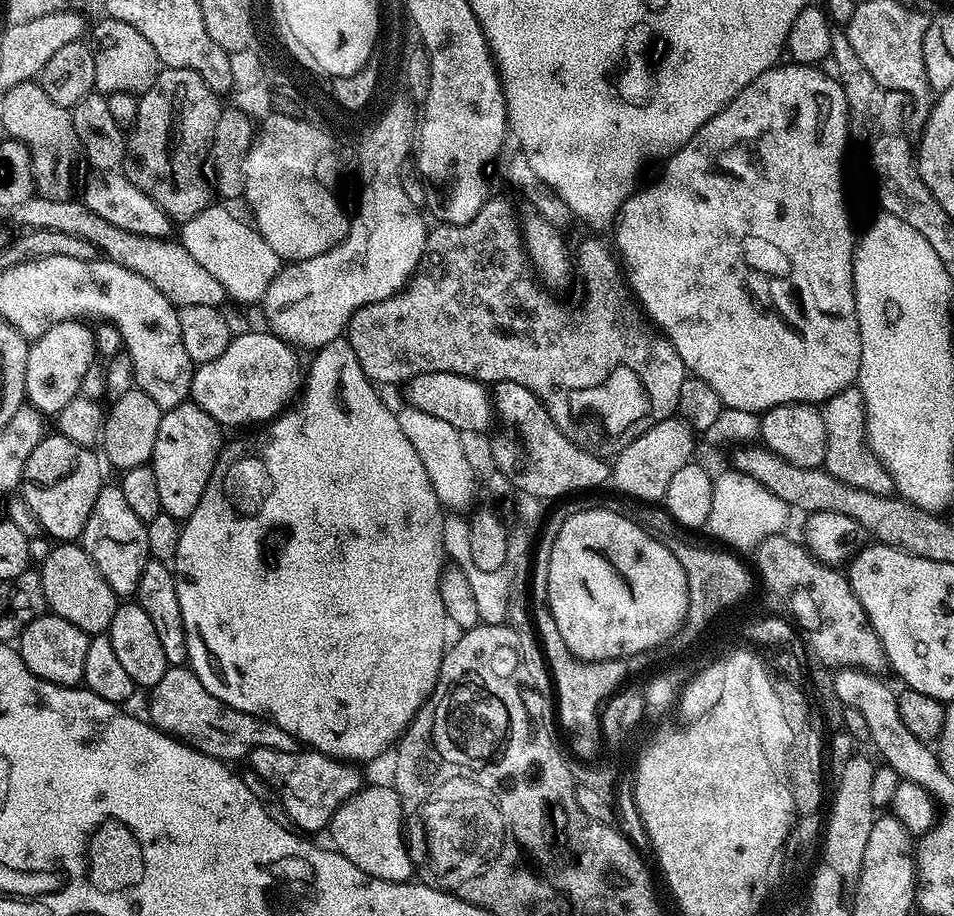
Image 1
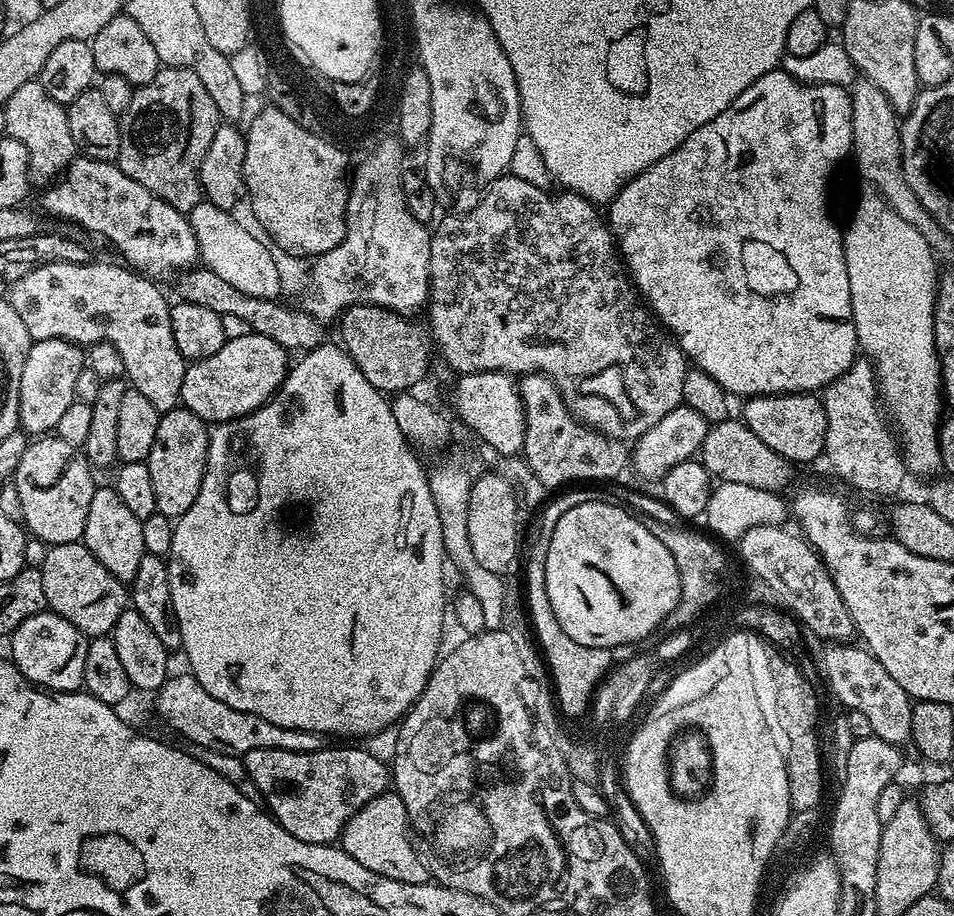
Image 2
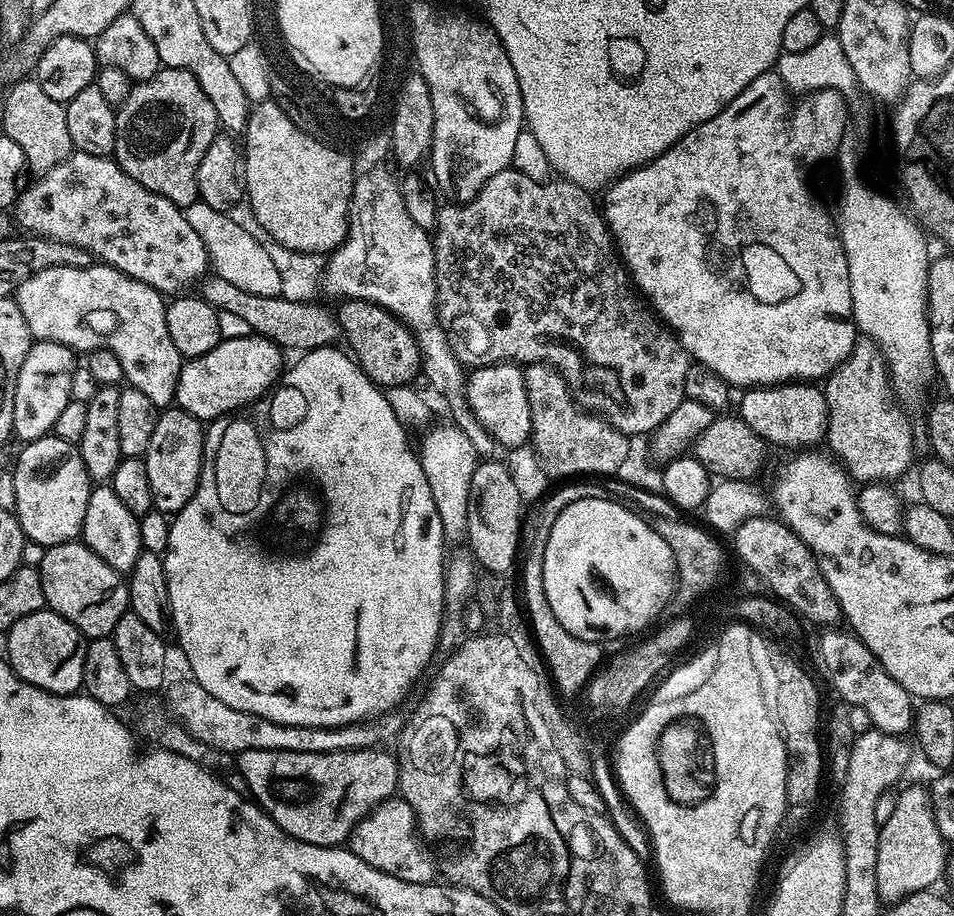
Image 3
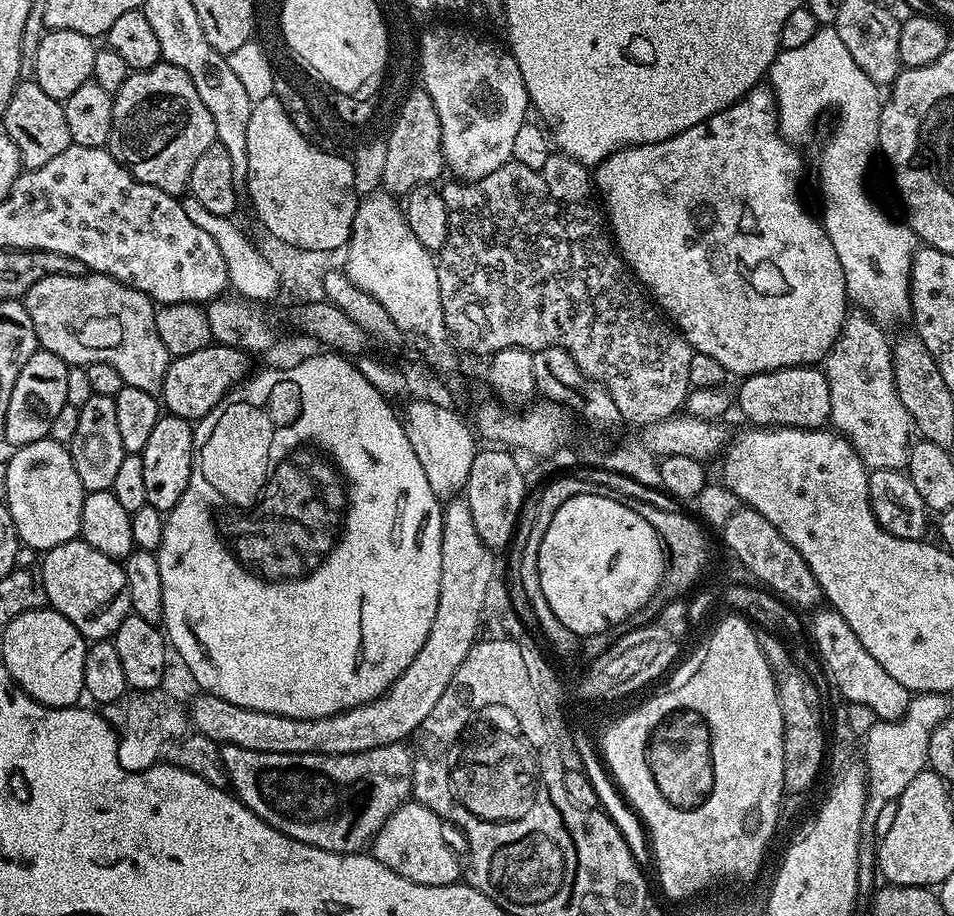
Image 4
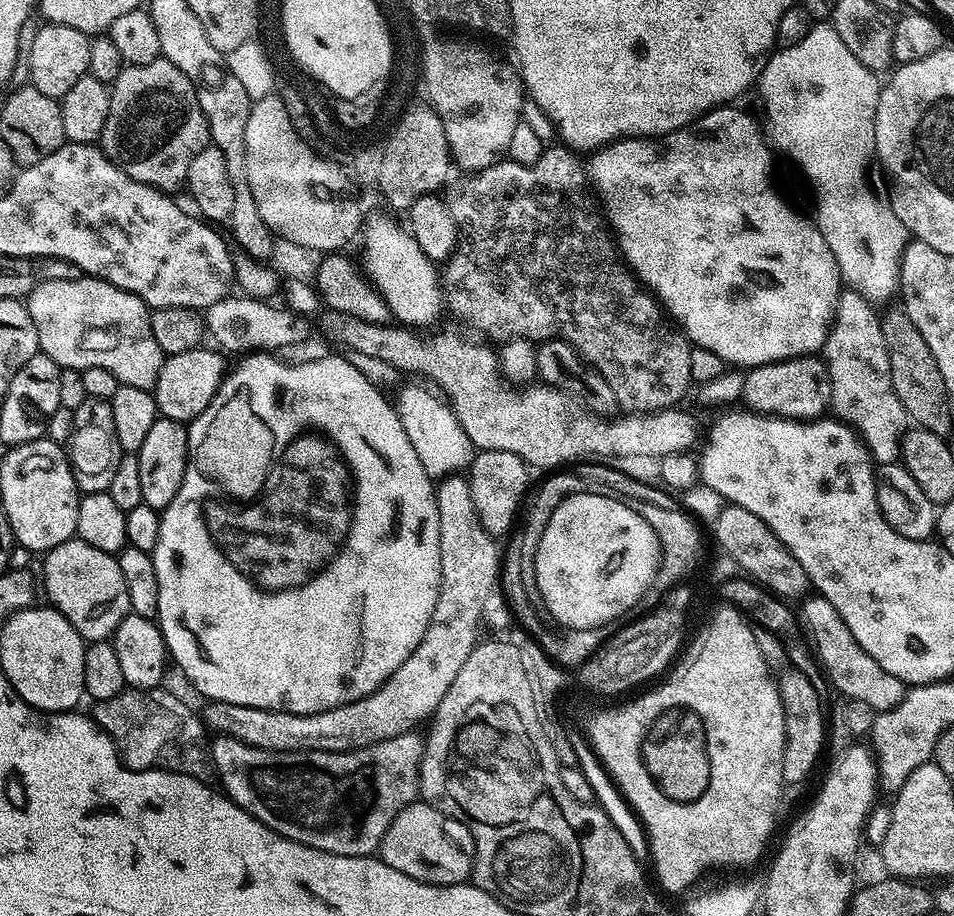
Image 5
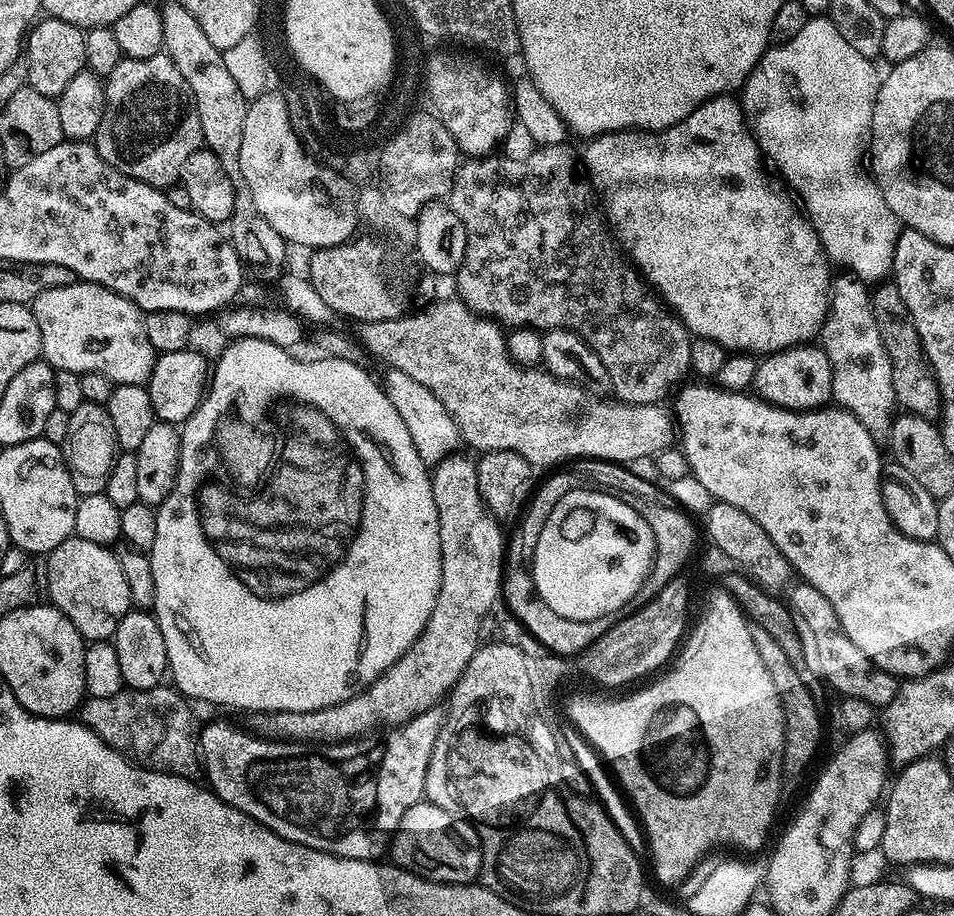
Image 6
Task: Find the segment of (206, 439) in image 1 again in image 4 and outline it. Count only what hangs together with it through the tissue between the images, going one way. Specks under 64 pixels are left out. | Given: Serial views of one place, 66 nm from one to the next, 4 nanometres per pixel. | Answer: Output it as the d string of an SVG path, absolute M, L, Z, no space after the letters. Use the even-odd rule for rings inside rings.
M171 414L161 415L158 426L154 426L146 442L144 451L139 453L142 458L142 475L146 486L146 504L154 506L159 512L165 514L172 511L172 507L178 502L178 498L182 498L190 482L192 462L197 448L198 436L194 431L193 421Z

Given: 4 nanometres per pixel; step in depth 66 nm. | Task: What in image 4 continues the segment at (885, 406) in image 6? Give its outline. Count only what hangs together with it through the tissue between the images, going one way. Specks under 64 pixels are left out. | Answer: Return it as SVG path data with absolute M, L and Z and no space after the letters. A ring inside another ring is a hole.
M860 310L853 311L851 314L844 317L842 330L838 334L834 346L829 350L827 356L825 356L822 361L822 371L826 378L826 382L830 386L830 414L828 415L828 419L831 427L851 442L852 449L859 454L861 462L864 463L864 467L869 470L873 468L877 468L878 470L894 470L895 468L903 469L908 462L908 449L914 440L914 427L911 415L902 404L902 401L898 396L898 390L895 386L894 366L892 365L892 344L890 343L889 337L884 337L884 332L885 329L877 324L871 316Z

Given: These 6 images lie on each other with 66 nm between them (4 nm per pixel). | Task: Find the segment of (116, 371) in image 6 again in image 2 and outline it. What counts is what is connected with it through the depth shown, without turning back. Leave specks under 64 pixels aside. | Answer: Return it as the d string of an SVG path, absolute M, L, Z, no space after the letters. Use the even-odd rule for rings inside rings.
M81 262L79 264L44 264L40 268L32 268L30 274L26 274L22 278L18 278L18 282L13 284L7 293L6 299L9 304L14 306L14 310L18 310L18 318L22 318L22 322L26 325L26 330L30 330L33 341L38 340L70 340L74 344L81 346L87 345L88 328L104 328L103 339L113 344L114 348L122 356L122 362L125 363L124 376L127 383L131 387L137 388L142 394L146 394L146 398L150 398L150 402L160 413L166 413L171 408L180 404L180 395L182 394L182 378L184 377L184 369L186 367L186 359L179 352L178 345L174 340L174 330L171 329L171 310L169 301L164 301L164 296L155 288L153 281L149 277L127 267L116 264L96 264L97 262Z

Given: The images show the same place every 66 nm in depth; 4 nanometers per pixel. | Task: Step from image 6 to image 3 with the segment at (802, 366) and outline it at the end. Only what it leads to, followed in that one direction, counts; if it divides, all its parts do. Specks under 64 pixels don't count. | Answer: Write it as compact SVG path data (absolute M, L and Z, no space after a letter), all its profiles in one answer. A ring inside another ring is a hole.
M789 382L752 386L740 400L741 420L769 445L778 444L788 450L802 450L825 439L828 435L828 407L823 387L812 382Z

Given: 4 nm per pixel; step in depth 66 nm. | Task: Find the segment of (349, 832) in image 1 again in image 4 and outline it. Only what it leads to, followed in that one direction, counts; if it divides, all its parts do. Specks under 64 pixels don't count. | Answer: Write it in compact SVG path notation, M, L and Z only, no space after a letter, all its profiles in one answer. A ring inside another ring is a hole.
M405 802L376 832L376 839L370 845L370 854L382 866L426 886L446 886L455 884L462 876L462 860L456 857L448 836L444 833L445 821L425 804Z

